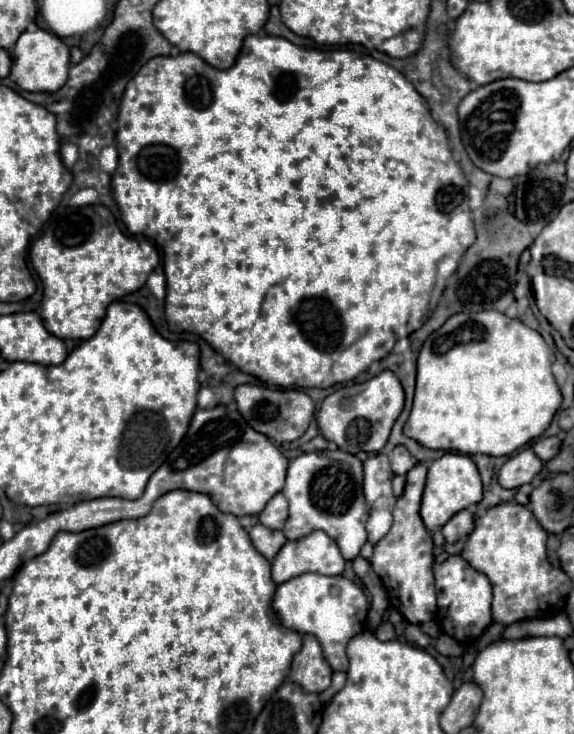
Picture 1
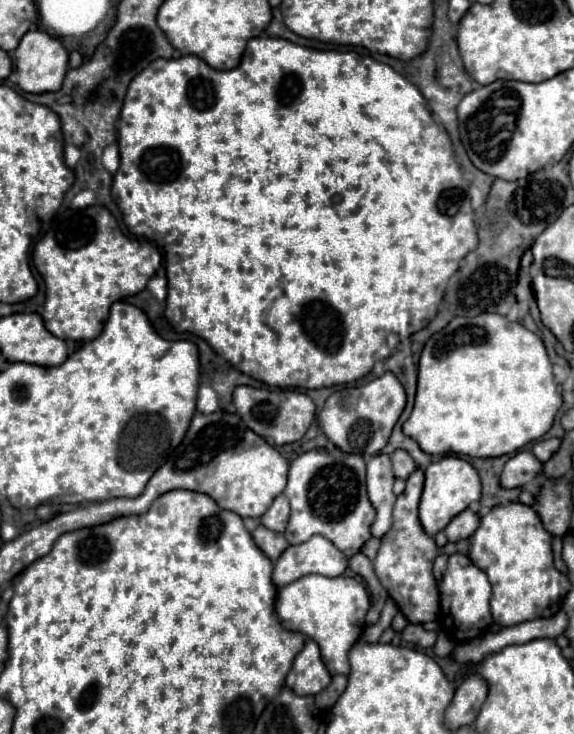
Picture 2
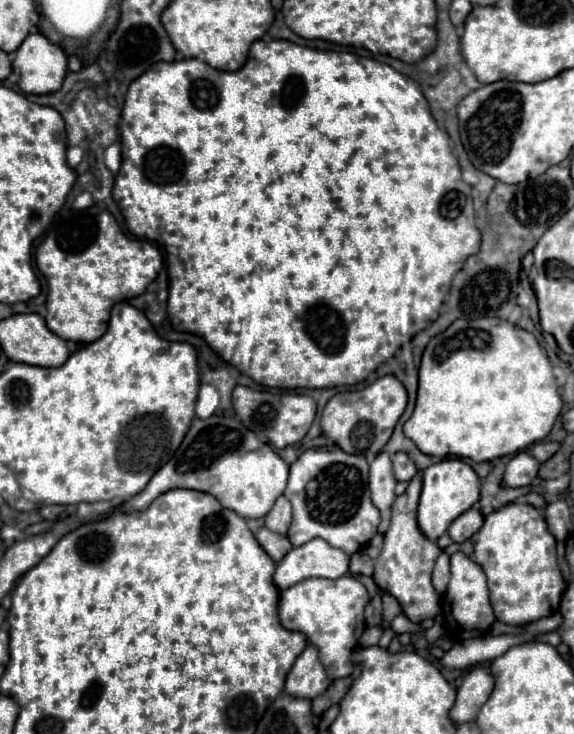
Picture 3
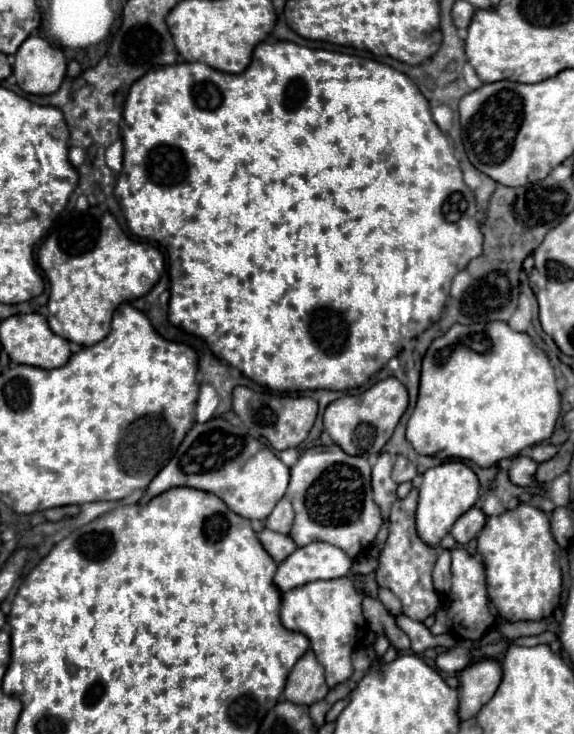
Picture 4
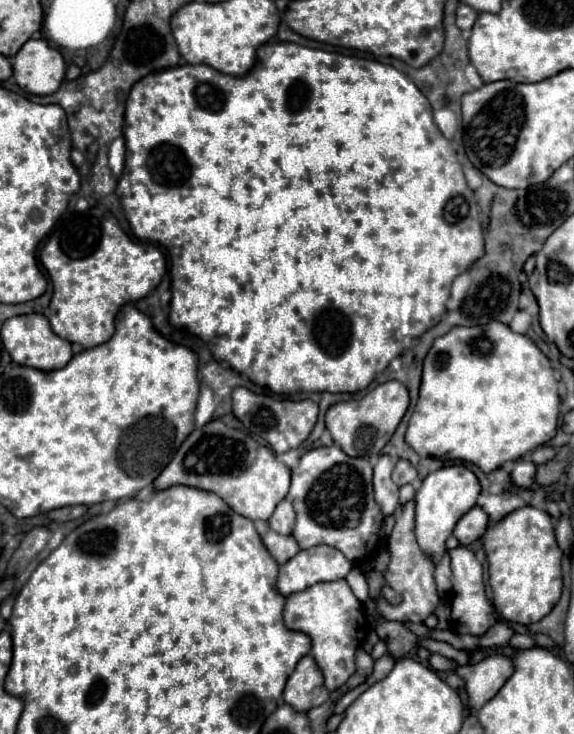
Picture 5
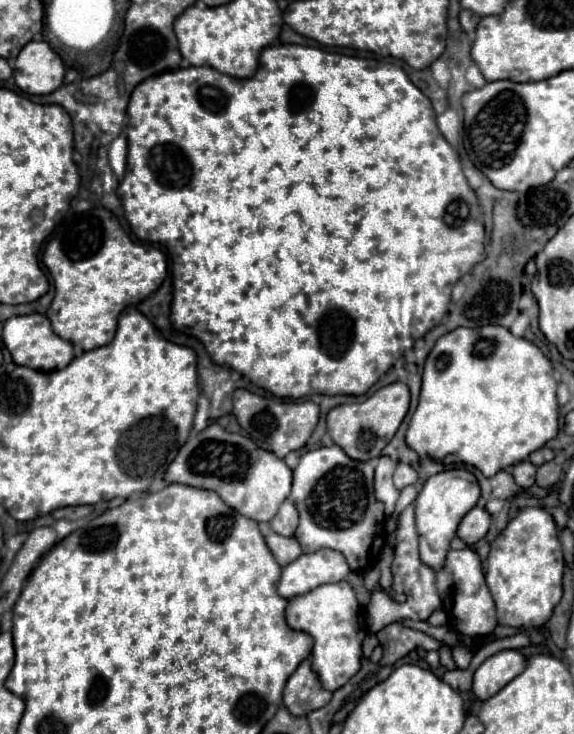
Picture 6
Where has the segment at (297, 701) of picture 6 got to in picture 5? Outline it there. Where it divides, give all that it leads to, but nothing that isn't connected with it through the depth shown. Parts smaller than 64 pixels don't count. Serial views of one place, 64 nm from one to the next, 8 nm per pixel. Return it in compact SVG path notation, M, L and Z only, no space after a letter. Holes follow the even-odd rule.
M304 656L284 688L284 702L298 712L308 712L328 700L330 692L324 688L324 678L312 656Z

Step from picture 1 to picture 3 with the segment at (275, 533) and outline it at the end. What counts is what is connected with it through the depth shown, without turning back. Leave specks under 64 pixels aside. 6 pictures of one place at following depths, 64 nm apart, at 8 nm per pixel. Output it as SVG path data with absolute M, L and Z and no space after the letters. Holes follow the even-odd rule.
M260 528L256 532L256 540L260 542L260 546L264 548L264 552L274 560L274 562L280 562L290 550L292 550L292 544L286 536L282 534L276 534L268 528Z

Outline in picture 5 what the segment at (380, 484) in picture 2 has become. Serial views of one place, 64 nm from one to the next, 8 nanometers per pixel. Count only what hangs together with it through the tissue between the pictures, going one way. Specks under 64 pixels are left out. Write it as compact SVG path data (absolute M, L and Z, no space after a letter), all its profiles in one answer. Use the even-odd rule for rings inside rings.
M380 456L374 466L374 494L384 516L390 516L398 506L398 486L392 482L390 474L394 470L394 460L390 456Z

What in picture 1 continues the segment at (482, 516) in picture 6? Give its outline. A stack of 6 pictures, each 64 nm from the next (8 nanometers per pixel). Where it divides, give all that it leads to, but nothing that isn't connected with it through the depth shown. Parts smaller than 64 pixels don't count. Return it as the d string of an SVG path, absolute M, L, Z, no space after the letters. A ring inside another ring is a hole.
M460 510L456 516L452 516L452 520L448 520L448 524L444 524L442 534L446 538L446 542L454 544L460 538L466 538L474 528L474 514L470 510Z

